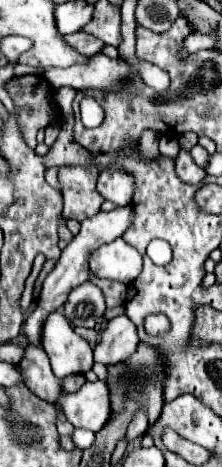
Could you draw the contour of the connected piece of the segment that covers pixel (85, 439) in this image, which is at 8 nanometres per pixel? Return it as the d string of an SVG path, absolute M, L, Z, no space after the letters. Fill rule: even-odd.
M75 430L73 432L73 442L75 442L75 446L79 448L79 450L83 450L83 448L89 448L91 444L93 444L93 440L95 440L95 432L91 432L91 430Z

